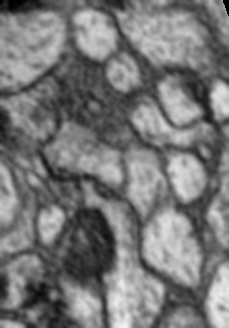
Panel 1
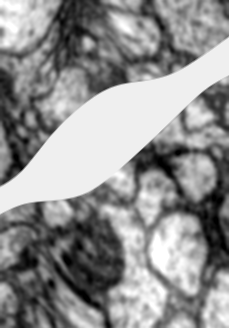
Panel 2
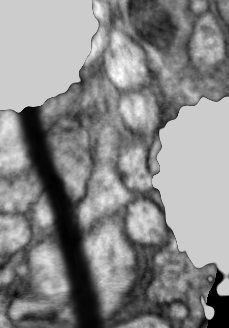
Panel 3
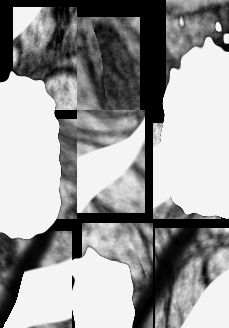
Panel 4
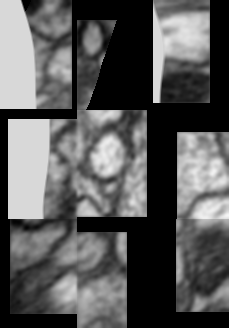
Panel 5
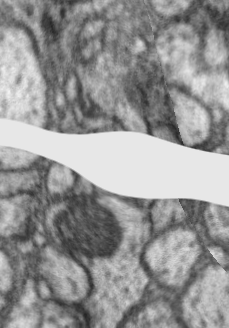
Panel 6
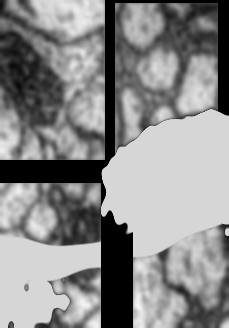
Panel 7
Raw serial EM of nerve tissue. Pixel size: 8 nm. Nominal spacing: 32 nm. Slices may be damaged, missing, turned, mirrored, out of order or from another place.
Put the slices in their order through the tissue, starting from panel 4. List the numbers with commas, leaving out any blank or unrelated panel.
4, 7, 3, 5, 1, 2, 6

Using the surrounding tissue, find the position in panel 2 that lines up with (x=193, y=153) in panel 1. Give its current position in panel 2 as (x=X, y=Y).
(x=204, y=152)

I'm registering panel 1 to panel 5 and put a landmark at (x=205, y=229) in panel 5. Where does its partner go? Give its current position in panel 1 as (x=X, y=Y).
(x=70, y=273)

